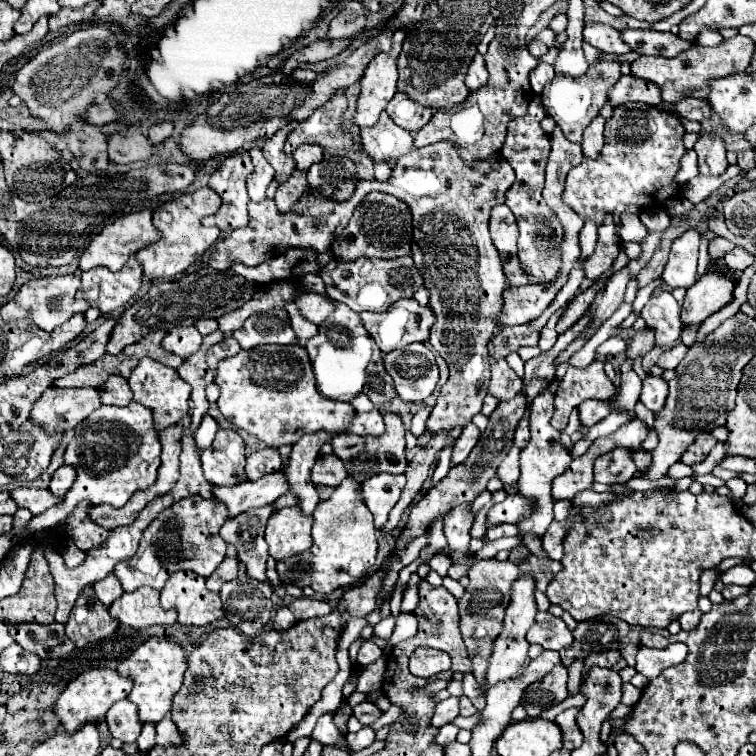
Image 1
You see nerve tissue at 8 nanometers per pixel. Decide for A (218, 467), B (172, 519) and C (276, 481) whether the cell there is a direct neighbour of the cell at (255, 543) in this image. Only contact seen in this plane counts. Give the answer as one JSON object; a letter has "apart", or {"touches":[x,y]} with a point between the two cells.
{"A":"apart","B":{"touches":[220,533]},"C":{"touches":[250,509]}}

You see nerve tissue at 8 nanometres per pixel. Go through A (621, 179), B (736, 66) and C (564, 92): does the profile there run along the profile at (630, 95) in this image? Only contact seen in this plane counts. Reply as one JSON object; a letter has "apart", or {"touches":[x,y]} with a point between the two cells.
{"A":{"touches":[633,102]},"B":{"touches":[652,82]},"C":{"touches":[611,88]}}

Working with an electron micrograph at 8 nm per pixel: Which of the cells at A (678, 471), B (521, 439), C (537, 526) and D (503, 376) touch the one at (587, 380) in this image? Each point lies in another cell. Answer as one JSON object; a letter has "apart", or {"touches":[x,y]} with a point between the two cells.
{"A":"apart","B":"apart","C":{"touches":[552,415]},"D":"apart"}

